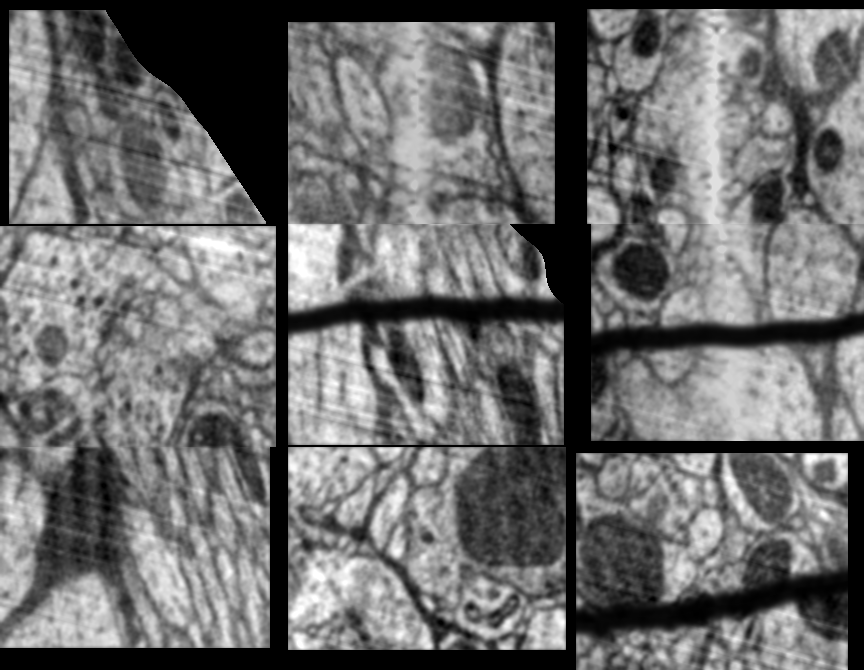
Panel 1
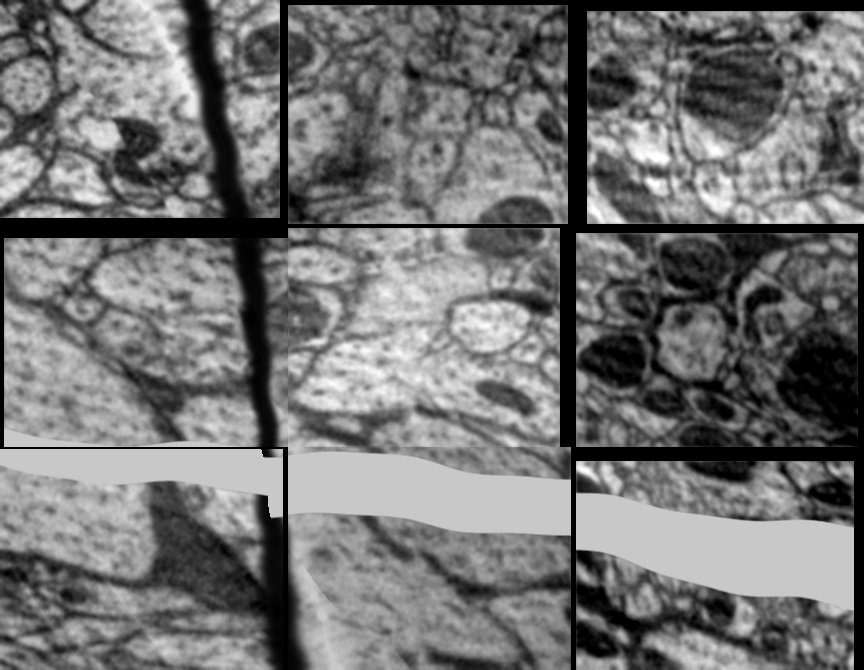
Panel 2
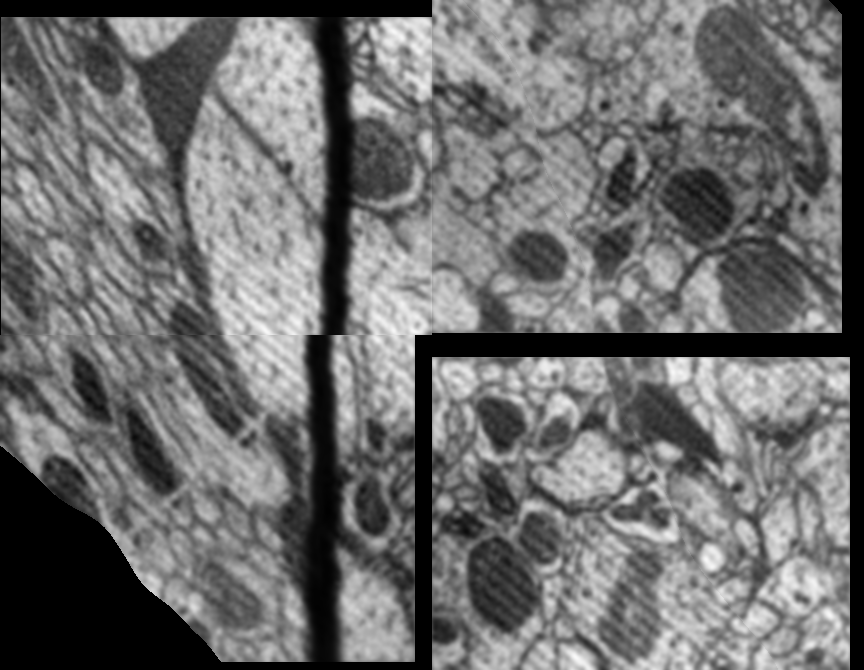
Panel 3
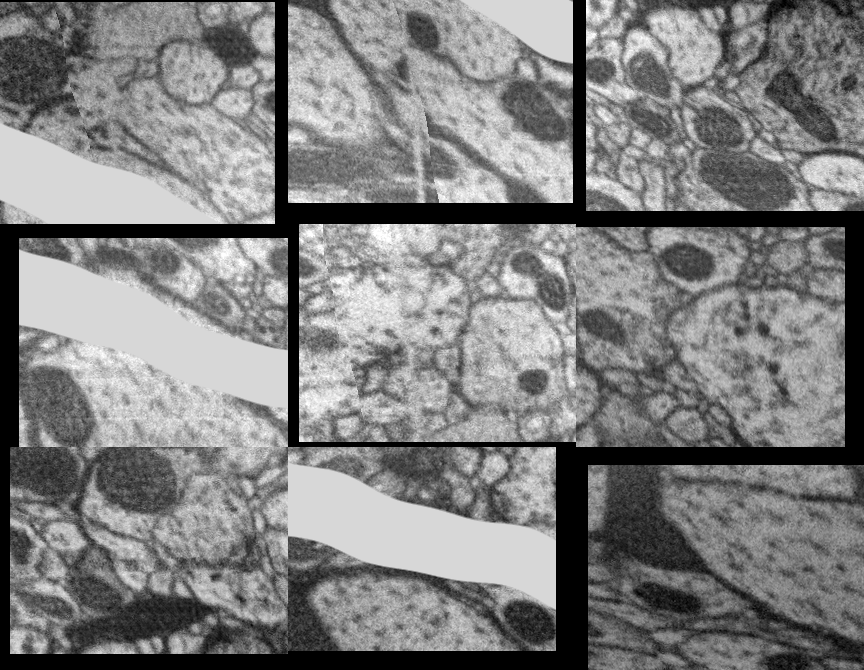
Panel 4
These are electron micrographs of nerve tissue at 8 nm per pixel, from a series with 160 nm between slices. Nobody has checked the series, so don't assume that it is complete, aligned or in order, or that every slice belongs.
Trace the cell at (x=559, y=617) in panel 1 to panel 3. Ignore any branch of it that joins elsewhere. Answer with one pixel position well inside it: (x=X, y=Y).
(x=594, y=465)

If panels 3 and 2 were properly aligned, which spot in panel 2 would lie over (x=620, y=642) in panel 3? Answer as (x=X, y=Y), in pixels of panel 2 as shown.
(x=853, y=412)

